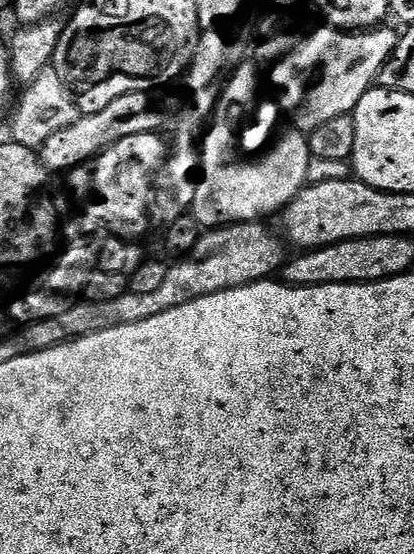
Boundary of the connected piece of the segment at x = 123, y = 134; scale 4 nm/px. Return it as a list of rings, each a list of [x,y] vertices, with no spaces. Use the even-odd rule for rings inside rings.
[[[150,92],[121,94],[121,98],[109,102],[105,110],[80,115],[73,126],[65,126],[65,130],[57,130],[57,134],[52,134],[49,142],[45,142],[37,149],[39,160],[53,174],[60,174],[59,172],[67,174],[71,169],[92,160],[109,146],[121,142],[121,138],[129,138],[133,134],[159,132],[162,124],[167,120],[167,112],[157,97],[158,95]]]

